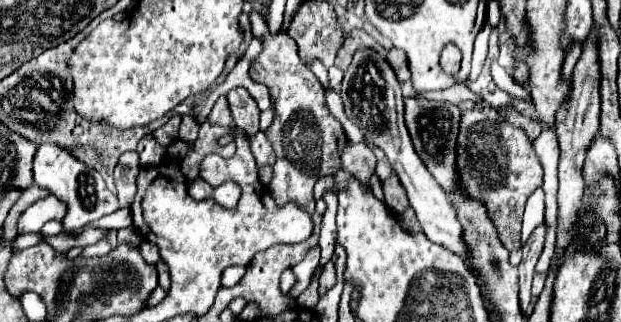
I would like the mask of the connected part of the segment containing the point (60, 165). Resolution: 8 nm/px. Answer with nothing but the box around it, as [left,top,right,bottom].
[34,144,118,230]

